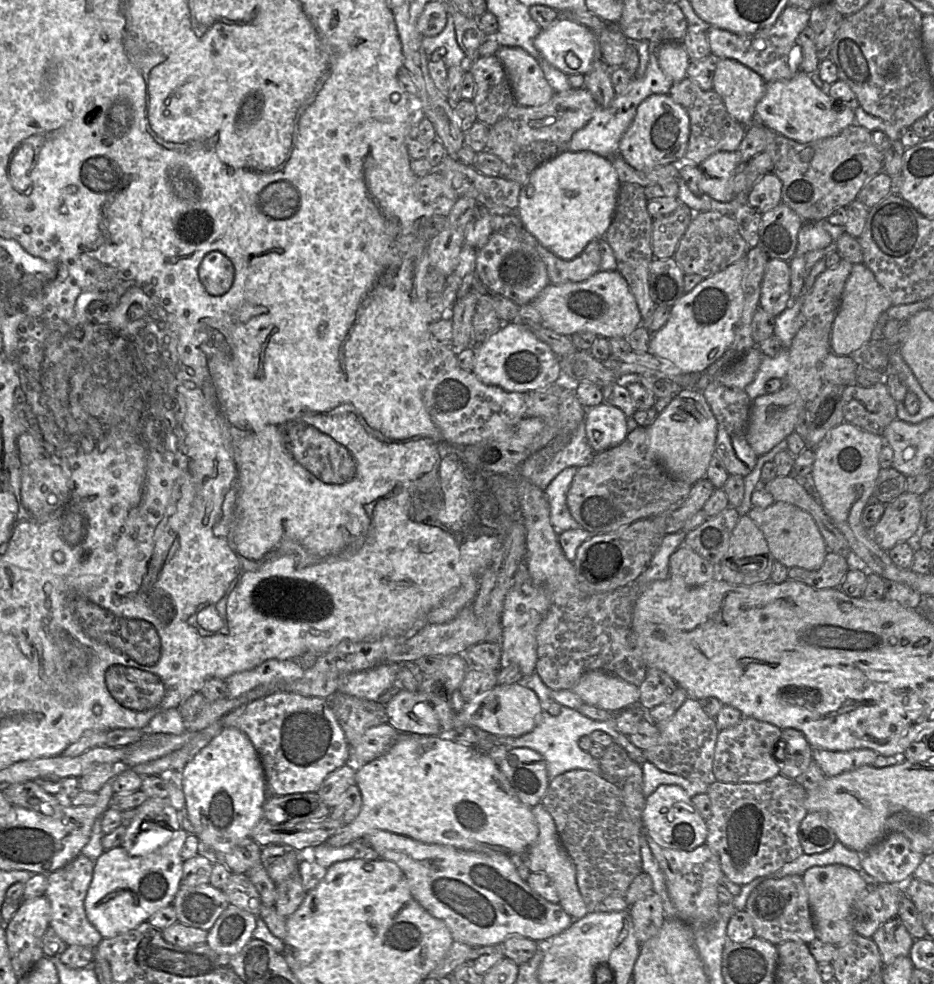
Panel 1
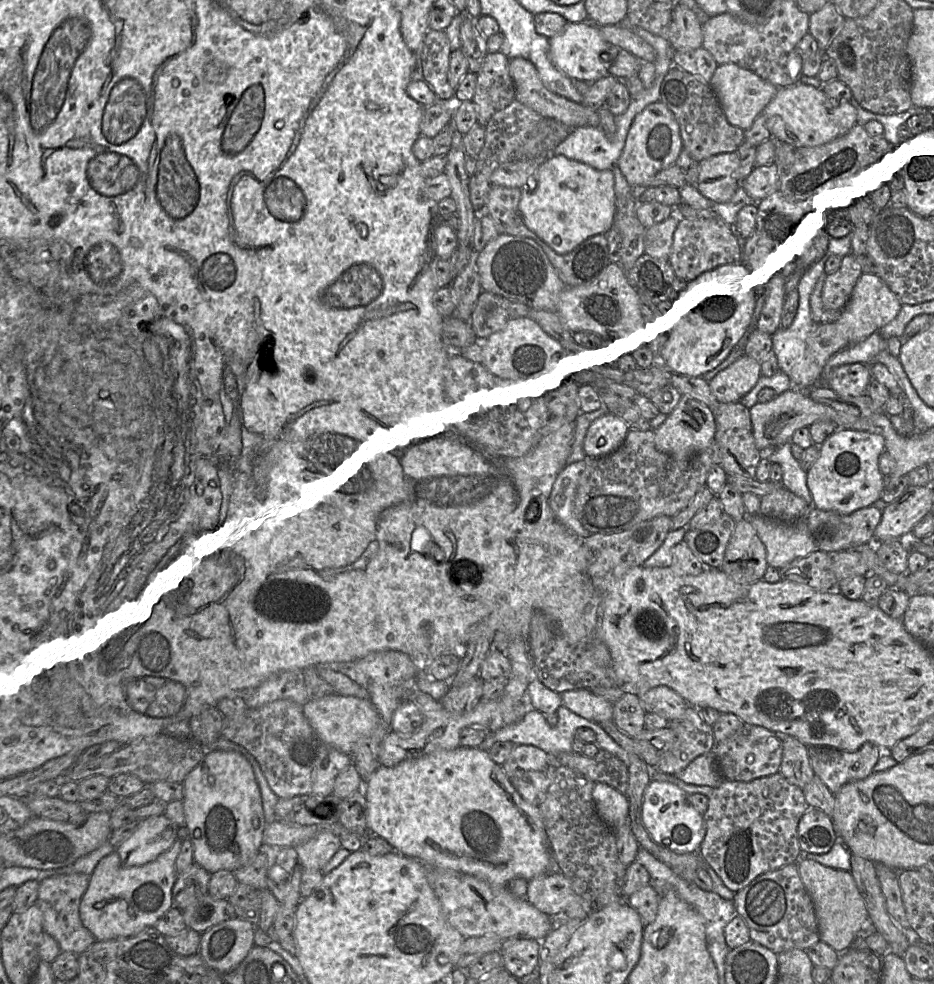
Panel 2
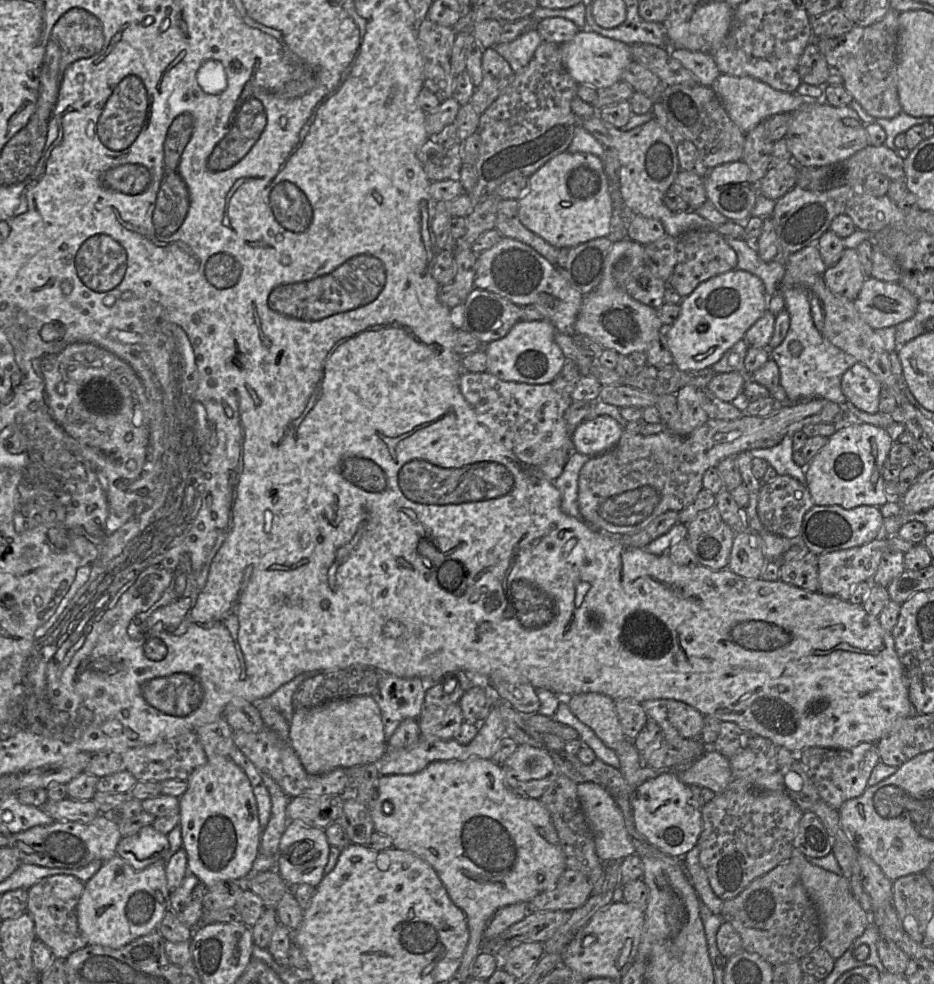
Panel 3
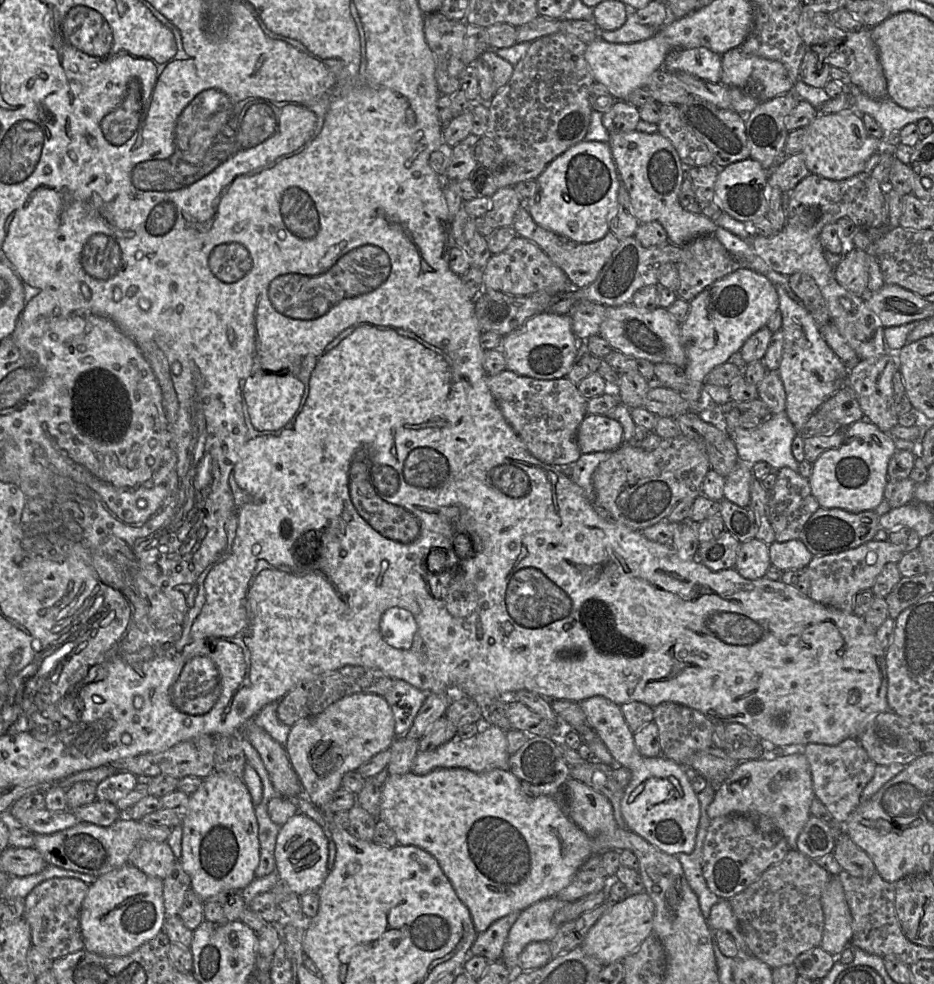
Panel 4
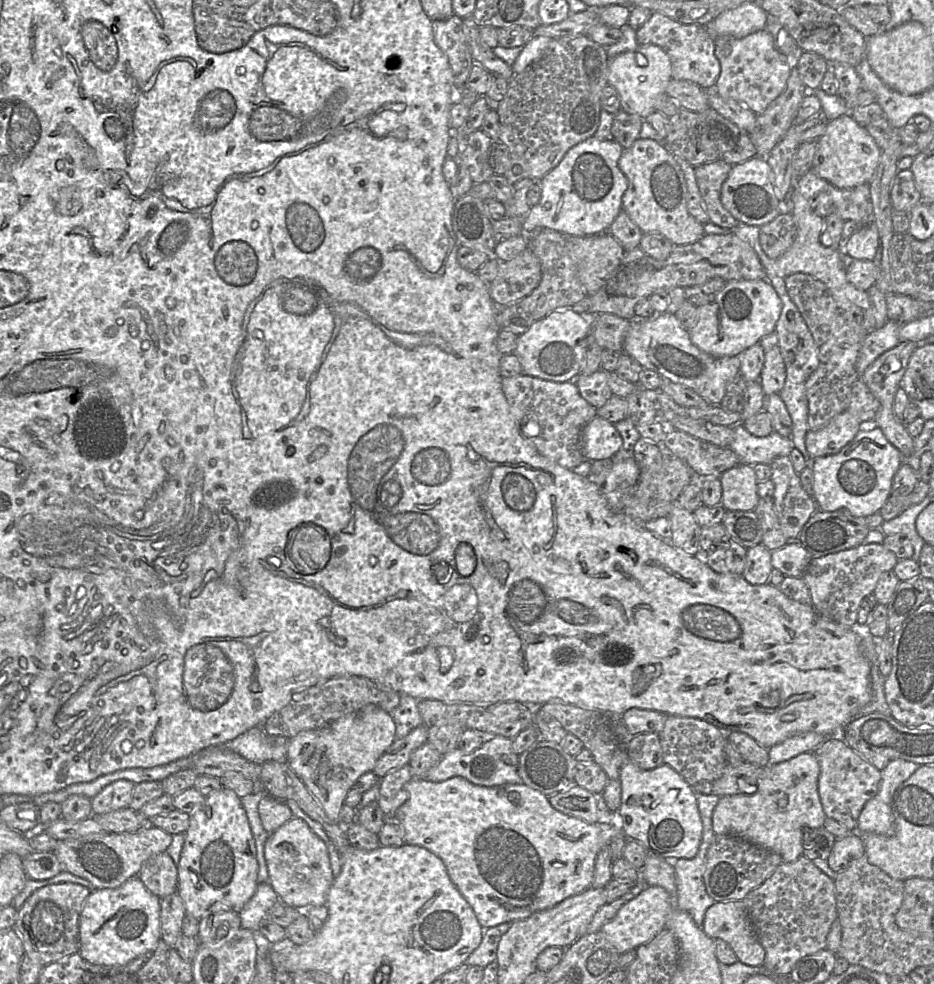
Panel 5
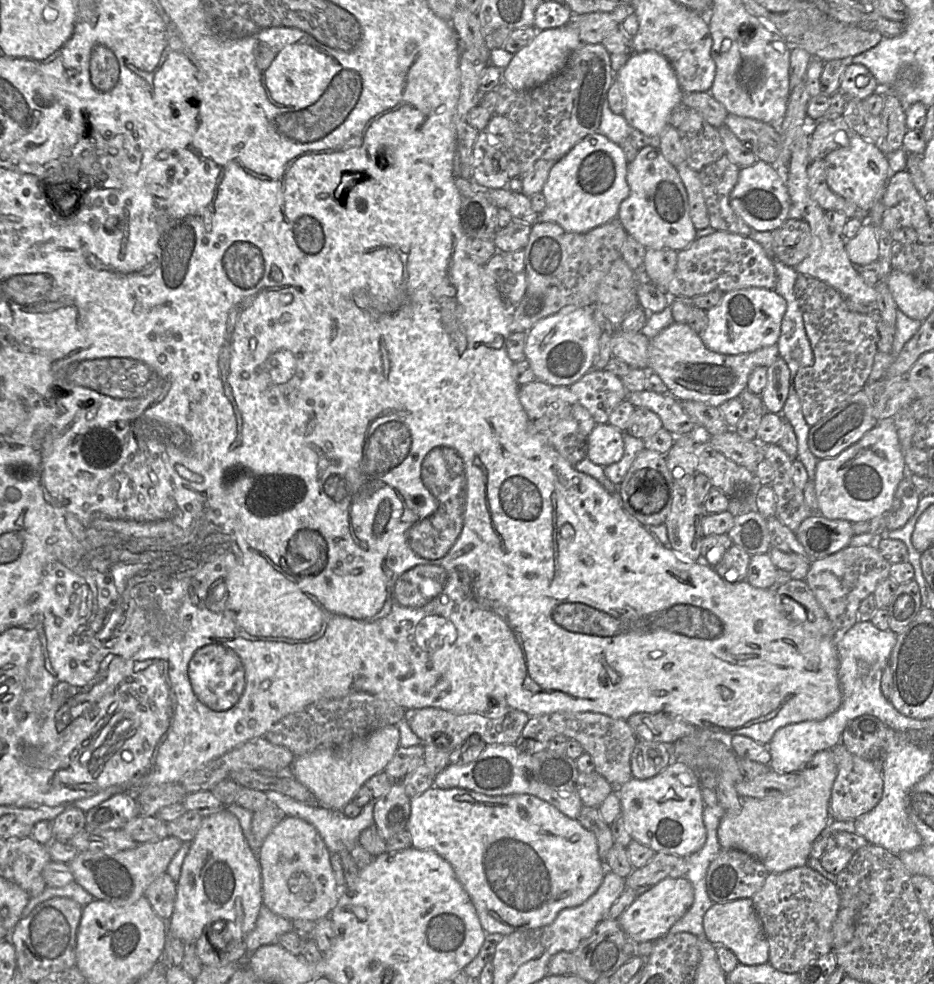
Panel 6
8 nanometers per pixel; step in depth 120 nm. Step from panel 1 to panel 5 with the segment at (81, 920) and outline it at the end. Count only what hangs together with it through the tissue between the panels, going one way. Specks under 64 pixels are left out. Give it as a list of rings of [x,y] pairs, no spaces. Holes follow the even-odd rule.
[[[76,883],[47,885],[34,891],[18,909],[13,928],[23,942],[24,954],[43,967],[79,951],[79,919],[90,890]]]

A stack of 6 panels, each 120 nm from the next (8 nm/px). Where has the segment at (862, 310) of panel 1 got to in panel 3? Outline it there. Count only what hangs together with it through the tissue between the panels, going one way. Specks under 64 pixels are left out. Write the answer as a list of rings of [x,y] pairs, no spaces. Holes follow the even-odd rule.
[[[873,277],[865,279],[854,300],[861,318],[873,329],[896,326],[912,318],[918,302],[916,297],[899,283]]]

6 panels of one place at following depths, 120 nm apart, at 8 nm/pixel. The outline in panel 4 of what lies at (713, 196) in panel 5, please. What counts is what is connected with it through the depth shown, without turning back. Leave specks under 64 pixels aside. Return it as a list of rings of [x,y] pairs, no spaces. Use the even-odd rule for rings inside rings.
[[[714,164],[686,168],[701,213],[715,221],[723,213],[715,202],[715,182],[720,168]]]

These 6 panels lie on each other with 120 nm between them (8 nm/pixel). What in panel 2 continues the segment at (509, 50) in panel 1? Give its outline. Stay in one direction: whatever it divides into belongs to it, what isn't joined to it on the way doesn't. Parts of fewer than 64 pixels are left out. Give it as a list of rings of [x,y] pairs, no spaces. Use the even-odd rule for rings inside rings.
[[[522,57],[510,59],[509,73],[515,86],[515,100],[531,108],[541,116],[558,120],[570,128],[599,126],[600,118],[598,111],[567,100],[549,91],[543,85],[536,67],[529,60]]]

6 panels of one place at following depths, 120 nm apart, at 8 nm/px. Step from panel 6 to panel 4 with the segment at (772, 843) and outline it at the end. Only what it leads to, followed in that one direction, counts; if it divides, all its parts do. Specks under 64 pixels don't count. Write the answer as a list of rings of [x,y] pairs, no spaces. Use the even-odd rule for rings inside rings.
[[[802,750],[787,755],[779,755],[775,758],[760,758],[754,760],[739,761],[732,774],[716,790],[713,801],[707,808],[707,814],[712,820],[719,816],[740,814],[768,816],[778,827],[787,841],[790,849],[796,849],[796,841],[799,833],[810,817],[810,806],[815,798],[810,765]]]

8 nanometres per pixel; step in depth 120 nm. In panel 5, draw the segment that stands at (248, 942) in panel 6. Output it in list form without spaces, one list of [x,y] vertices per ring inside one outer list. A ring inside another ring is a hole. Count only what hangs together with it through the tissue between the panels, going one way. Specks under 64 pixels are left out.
[[[269,882],[259,883],[251,899],[240,911],[241,927],[257,933],[269,910],[280,901]]]

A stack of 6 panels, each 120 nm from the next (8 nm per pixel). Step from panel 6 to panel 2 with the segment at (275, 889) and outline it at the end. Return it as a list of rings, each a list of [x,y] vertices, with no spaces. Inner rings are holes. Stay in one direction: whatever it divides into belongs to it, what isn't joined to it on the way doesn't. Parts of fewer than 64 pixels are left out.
[[[327,830],[295,847],[303,870],[321,870],[340,848],[340,838]]]

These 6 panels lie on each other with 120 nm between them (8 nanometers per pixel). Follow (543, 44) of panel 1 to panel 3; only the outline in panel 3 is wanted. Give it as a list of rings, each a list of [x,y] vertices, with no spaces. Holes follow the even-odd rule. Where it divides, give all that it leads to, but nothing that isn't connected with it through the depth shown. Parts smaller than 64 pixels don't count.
[[[580,29],[572,40],[560,45],[563,60],[571,77],[578,84],[587,84],[597,89],[608,88],[622,80],[624,70],[633,61],[631,45],[589,29]]]

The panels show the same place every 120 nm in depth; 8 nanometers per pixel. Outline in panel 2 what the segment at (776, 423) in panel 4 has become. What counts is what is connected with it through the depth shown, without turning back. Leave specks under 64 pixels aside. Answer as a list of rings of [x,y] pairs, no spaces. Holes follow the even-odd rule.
[[[791,442],[785,443],[767,458],[782,468],[782,485],[814,507],[813,498],[807,486],[807,472],[801,468],[791,452]]]

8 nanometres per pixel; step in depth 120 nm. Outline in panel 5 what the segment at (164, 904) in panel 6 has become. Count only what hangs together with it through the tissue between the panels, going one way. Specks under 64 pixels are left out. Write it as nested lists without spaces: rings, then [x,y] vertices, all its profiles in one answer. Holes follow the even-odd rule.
[[[167,851],[155,854],[144,862],[137,875],[145,887],[159,898],[178,889],[178,869]]]

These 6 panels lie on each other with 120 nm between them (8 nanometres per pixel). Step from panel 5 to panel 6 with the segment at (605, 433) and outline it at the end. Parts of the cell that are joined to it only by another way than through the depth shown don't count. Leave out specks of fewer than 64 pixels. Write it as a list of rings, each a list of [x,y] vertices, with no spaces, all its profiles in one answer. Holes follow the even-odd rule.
[[[609,423],[596,424],[588,438],[587,457],[603,468],[617,463],[624,454],[624,432]]]

